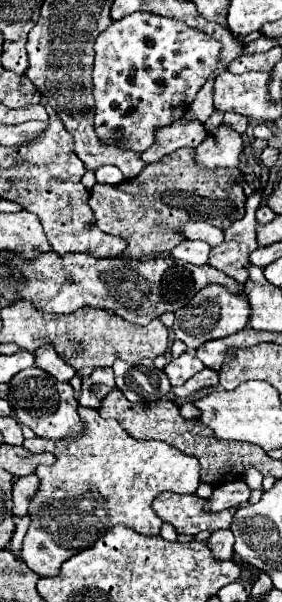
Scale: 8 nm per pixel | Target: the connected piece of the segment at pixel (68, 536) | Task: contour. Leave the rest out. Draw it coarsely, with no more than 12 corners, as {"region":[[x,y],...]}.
{"region":[[78,408],[52,442],[22,560],[40,578],[114,524],[158,536],[160,492],[194,494],[200,462]]}

